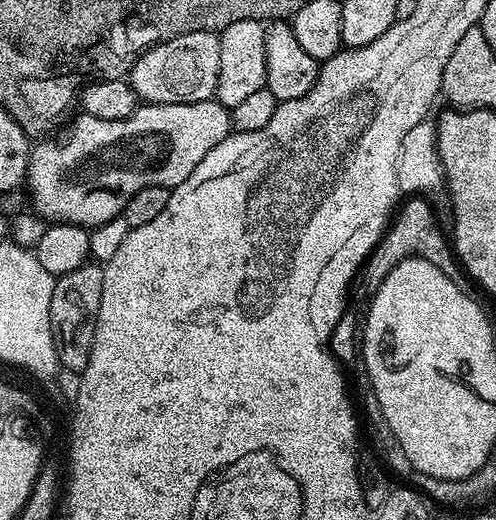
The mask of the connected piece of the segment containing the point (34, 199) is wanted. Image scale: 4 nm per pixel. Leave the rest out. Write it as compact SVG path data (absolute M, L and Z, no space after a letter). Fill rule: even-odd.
M217 100L210 102L190 102L189 104L139 104L136 105L133 113L125 120L97 120L93 116L85 113L78 115L79 119L71 126L71 131L64 138L59 138L56 142L47 142L51 140L43 140L32 149L31 159L27 165L27 176L25 179L25 190L29 195L29 206L35 214L46 220L48 223L68 222L74 226L82 226L84 228L94 228L105 224L114 218L120 217L125 208L125 204L129 204L129 199L136 192L141 192L141 188L149 188L150 186L166 186L174 188L180 186L181 183L189 176L189 172L193 172L193 168L197 168L197 164L201 164L201 160L205 160L205 156L217 144L221 144L221 140L225 140L227 135L232 133L231 112L228 107L221 105Z

